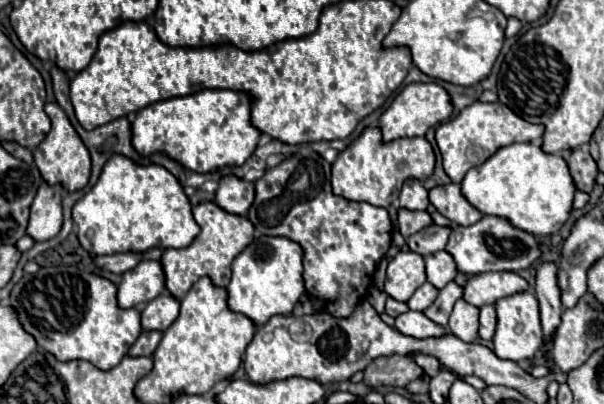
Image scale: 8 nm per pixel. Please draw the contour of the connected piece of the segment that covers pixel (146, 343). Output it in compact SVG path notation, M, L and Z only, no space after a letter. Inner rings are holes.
M142 332L140 338L132 344L128 356L132 358L138 358L138 356L152 356L156 346L160 344L160 338L162 338L162 332Z

